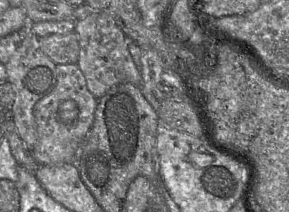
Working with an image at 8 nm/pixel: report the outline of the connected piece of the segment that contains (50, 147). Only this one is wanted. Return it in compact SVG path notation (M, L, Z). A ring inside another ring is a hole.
M77 64L56 65L56 76L57 83L53 91L34 106L37 140L31 155L38 165L74 164L76 152L93 124L98 105L98 99L88 90Z

